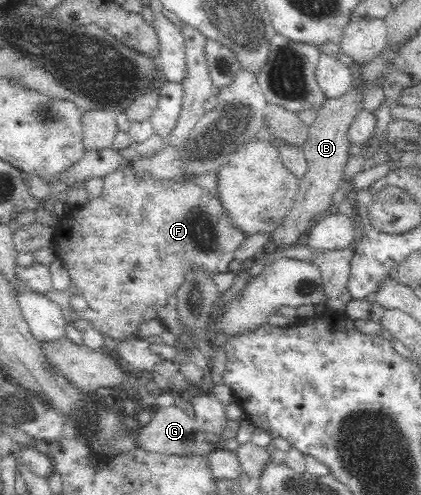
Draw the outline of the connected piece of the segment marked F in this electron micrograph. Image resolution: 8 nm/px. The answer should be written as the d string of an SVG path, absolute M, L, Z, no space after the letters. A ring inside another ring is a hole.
M127 166L106 176L103 194L83 205L71 207L54 229L57 230L55 255L69 271L71 284L64 292L53 291L51 300L61 308L65 322L91 320L95 330L114 340L123 336L139 336L141 322L158 319L158 311L167 304L167 296L187 281L189 273L197 271L212 280L215 274L230 272L231 262L236 259L237 250L248 235L223 205L215 170L164 184L151 180L137 182L127 171ZM72 296L84 298L88 308L75 310L69 302Z

